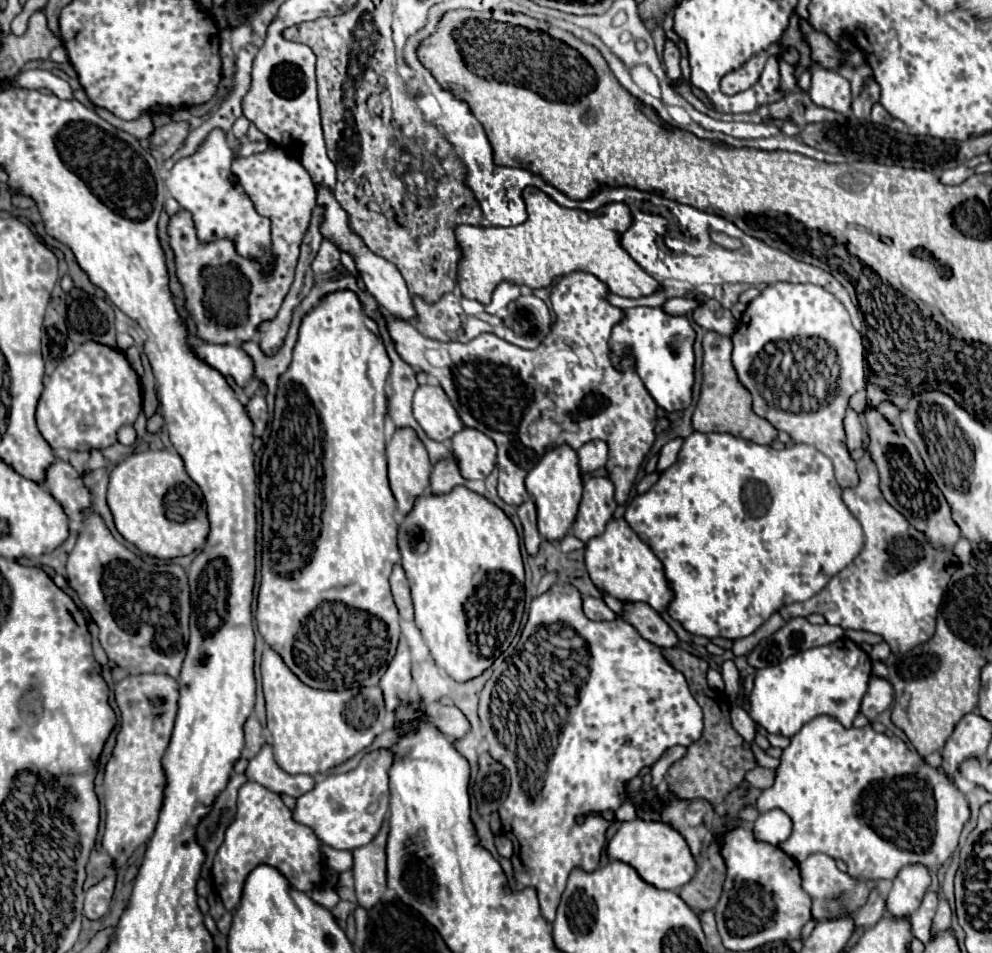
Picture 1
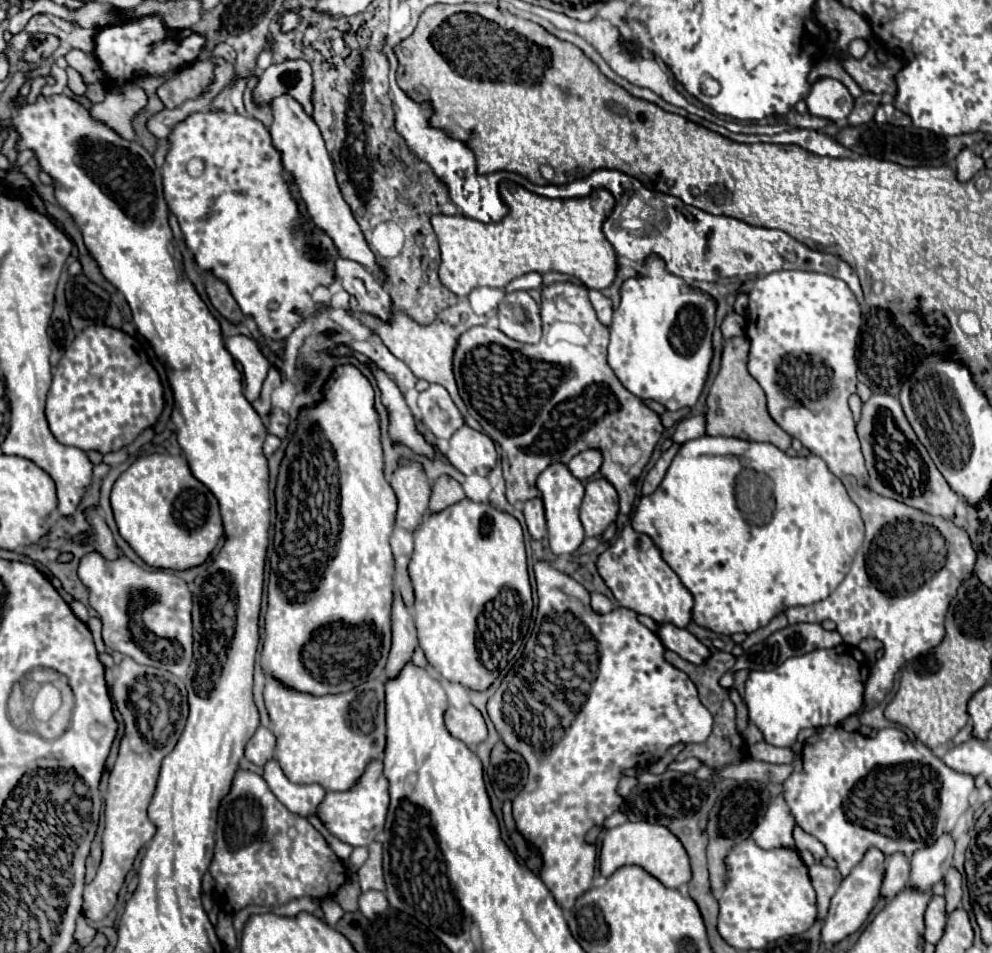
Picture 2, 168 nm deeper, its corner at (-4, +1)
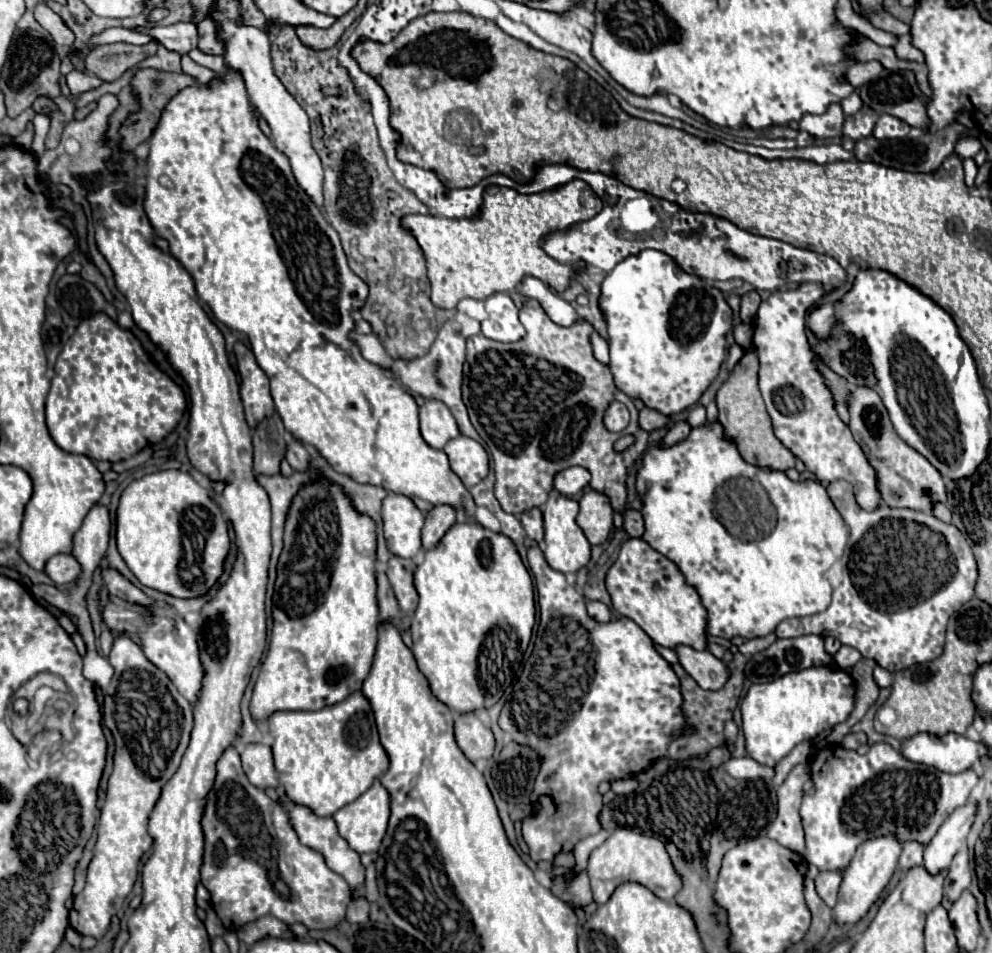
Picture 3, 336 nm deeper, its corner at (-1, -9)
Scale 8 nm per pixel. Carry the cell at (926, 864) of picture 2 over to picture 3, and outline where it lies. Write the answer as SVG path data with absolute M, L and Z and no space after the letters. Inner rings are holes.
M967 804L957 808L943 822L935 838L925 848L923 866L929 874L939 874L941 870L949 868L949 862L961 850L961 844L965 844L965 838L973 824L973 814L975 814L975 804Z

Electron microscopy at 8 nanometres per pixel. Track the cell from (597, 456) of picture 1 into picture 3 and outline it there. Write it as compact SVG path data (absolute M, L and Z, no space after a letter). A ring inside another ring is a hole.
M571 466L555 476L555 488L563 496L573 496L573 494L579 494L581 490L585 490L589 486L589 480L591 480L589 470L581 468L581 466Z

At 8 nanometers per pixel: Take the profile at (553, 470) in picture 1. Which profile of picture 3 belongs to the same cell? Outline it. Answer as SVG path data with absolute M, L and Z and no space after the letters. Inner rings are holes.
M555 488L549 492L547 504L543 508L544 523L544 557L547 564L563 574L567 572L577 572L579 568L583 568L589 558L591 558L591 546L583 534L583 530L575 524L579 512L579 504L567 496L563 496L561 492L557 492Z

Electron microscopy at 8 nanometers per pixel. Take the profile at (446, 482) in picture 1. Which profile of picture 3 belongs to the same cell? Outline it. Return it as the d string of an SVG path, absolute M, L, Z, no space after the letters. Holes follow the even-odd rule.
M437 504L433 510L425 514L425 526L423 526L423 548L433 548L441 536L449 530L449 526L455 524L457 510L449 504Z

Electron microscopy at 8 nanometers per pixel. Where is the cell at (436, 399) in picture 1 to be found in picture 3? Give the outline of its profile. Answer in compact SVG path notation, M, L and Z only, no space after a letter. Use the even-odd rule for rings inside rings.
M425 400L425 404L419 408L419 420L421 436L431 448L441 450L451 438L459 436L459 426L443 402Z

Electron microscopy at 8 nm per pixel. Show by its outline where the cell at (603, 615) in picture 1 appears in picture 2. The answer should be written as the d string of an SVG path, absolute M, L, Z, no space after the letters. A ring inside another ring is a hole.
M592 594L592 608L594 608L594 612L598 612L598 614L606 614L606 612L612 612L616 606L614 606L614 602L612 600L608 600L604 594Z

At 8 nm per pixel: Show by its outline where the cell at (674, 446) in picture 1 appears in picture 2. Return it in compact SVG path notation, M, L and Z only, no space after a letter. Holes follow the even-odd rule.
M700 412L700 414L696 414L696 416L684 418L684 420L676 426L674 442L684 444L686 440L700 438L700 436L704 436L704 434L706 434L706 414Z

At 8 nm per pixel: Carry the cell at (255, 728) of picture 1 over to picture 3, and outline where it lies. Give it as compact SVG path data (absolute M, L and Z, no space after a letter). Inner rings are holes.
M245 744L241 750L243 770L251 784L257 788L277 788L277 772L273 766L271 748L265 744Z

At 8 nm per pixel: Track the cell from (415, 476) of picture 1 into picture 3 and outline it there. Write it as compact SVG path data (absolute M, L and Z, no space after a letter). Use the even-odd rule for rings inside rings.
M387 494L383 500L383 530L387 548L401 558L413 558L421 548L423 512L405 494Z

